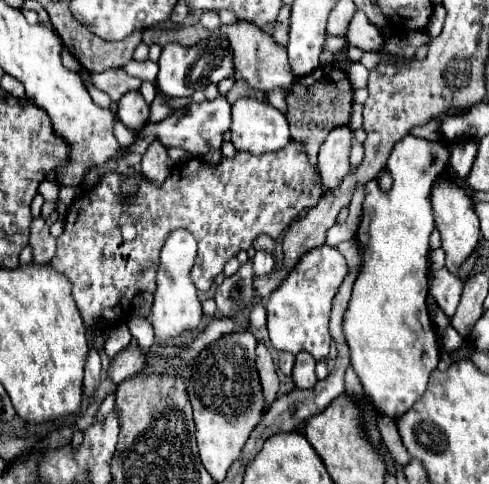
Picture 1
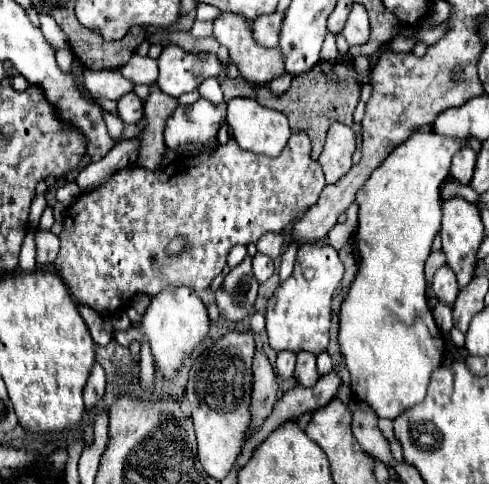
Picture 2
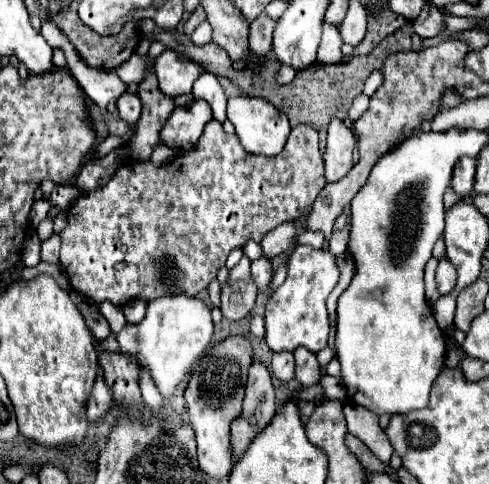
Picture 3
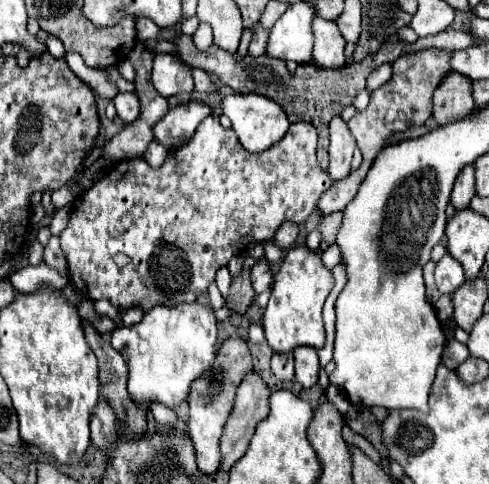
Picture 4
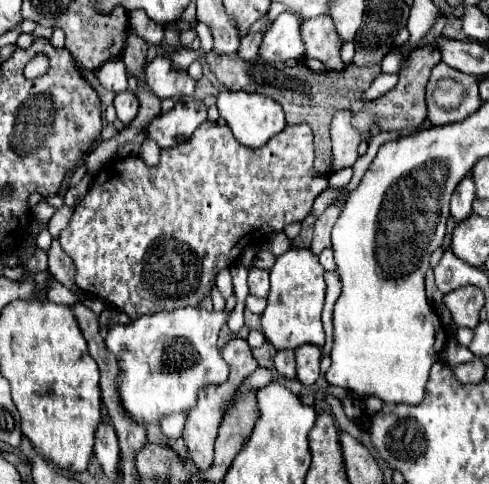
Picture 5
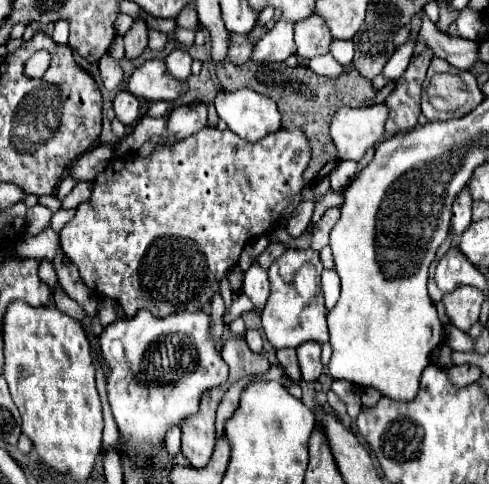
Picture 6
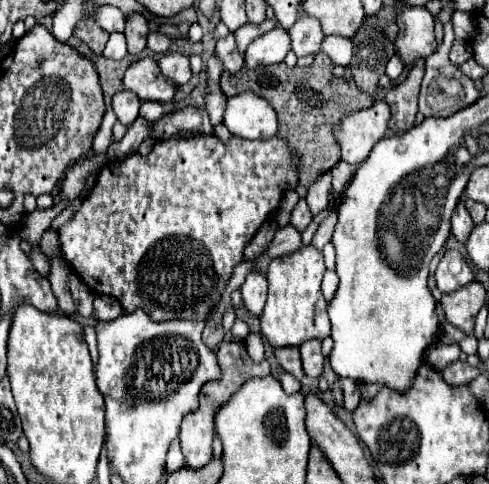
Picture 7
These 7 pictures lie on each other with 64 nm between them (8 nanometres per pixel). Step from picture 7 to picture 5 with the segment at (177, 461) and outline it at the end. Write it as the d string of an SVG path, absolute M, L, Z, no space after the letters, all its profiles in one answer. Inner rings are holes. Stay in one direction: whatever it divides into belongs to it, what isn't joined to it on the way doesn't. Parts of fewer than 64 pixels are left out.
M176 412L176 414L172 414L172 416L166 416L166 418L160 422L160 428L162 428L164 436L168 436L170 440L176 440L176 438L182 434L184 420L186 420L186 414L184 414L184 412Z

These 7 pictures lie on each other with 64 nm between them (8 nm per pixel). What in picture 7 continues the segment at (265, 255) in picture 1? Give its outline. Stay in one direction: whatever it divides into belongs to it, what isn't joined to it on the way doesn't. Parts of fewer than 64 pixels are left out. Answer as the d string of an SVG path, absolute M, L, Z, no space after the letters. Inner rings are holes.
M258 270L248 272L246 282L242 284L240 292L242 292L242 300L244 300L246 308L248 308L252 314L260 316L260 314L262 314L262 308L264 308L264 304L266 304L266 294L268 294L266 276L264 276L262 272L258 272Z

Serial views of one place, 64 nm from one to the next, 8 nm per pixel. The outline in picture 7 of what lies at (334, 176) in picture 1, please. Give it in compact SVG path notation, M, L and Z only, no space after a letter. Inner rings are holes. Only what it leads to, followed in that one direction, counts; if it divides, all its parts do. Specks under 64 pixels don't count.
M378 100L374 106L352 112L344 116L334 126L334 138L340 144L342 160L350 164L362 164L372 146L386 136L390 120L390 108L384 100Z

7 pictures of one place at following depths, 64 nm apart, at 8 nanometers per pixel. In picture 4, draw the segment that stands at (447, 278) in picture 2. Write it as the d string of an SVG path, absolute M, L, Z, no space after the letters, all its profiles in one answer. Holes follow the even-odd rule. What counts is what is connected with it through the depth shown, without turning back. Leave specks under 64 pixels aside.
M442 256L442 260L436 264L436 286L442 294L452 294L456 288L464 284L464 270L462 266L450 256Z

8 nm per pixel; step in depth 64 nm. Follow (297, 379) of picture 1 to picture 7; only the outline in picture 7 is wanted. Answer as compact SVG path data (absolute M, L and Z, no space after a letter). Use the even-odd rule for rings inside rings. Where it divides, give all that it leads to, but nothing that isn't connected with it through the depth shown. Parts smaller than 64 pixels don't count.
M308 340L300 346L300 358L302 358L302 366L304 366L304 374L308 378L318 378L322 374L322 364L324 364L324 356L320 350L322 342L320 340Z

